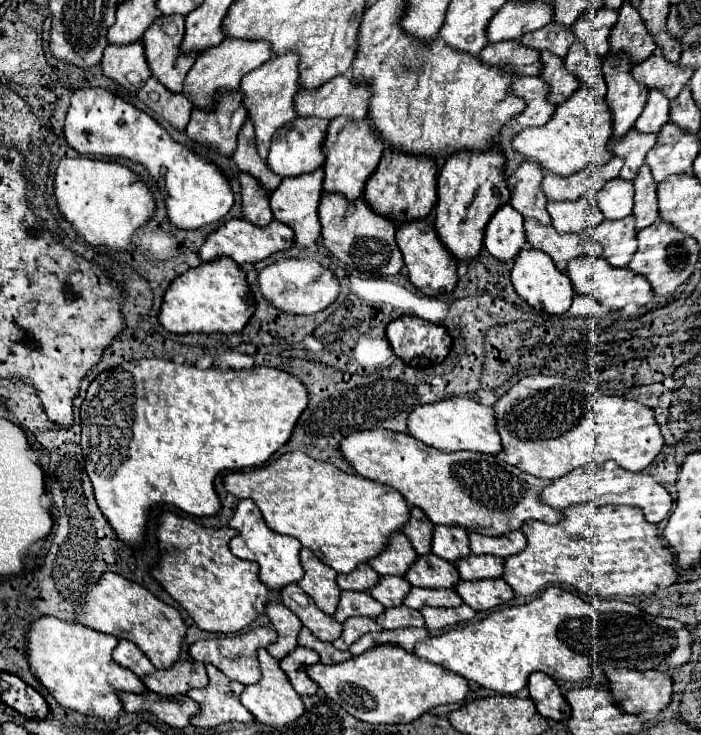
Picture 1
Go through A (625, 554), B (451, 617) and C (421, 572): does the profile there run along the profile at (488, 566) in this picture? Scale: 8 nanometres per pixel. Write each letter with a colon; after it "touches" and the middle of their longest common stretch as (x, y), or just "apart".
A: touches (503, 567)
B: apart
C: touches (457, 570)

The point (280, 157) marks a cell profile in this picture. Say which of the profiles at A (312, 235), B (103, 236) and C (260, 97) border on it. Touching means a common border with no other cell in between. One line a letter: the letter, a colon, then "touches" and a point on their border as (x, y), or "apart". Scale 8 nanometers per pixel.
A: touches (302, 174)
B: apart
C: touches (274, 133)

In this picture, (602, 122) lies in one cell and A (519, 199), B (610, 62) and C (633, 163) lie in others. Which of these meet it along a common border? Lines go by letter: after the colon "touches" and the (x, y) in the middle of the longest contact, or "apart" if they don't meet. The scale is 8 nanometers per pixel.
A: touches (537, 164)
B: touches (609, 116)
C: touches (608, 148)

